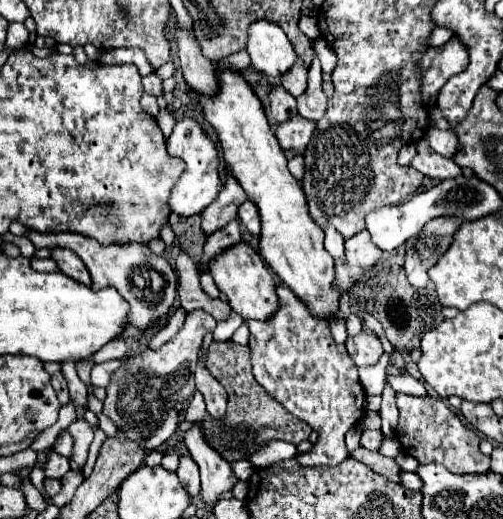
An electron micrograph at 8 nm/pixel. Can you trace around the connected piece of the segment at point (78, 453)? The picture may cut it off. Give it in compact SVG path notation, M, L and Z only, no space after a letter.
M73 421L67 429L73 439L75 439L75 445L73 445L73 455L71 455L71 469L73 471L81 471L81 467L85 465L87 461L87 451L89 451L89 445L93 441L93 429L91 425L87 425L87 421Z

